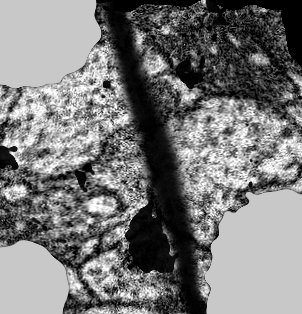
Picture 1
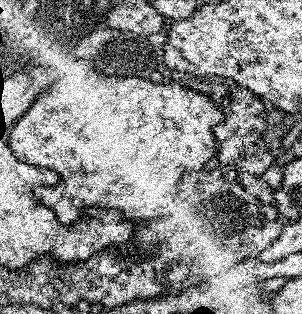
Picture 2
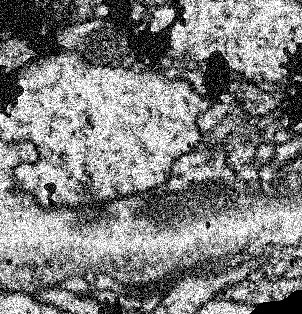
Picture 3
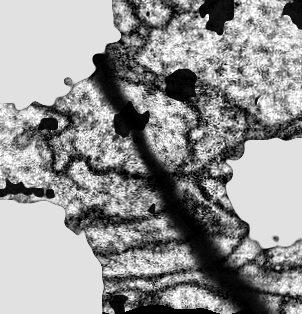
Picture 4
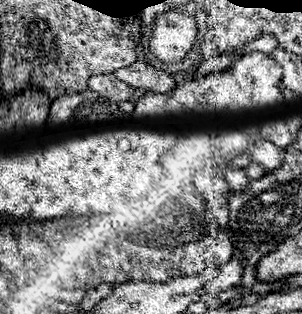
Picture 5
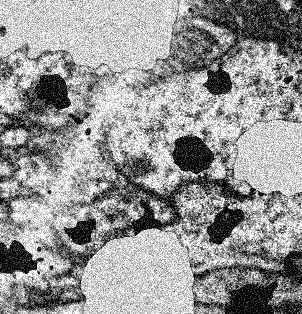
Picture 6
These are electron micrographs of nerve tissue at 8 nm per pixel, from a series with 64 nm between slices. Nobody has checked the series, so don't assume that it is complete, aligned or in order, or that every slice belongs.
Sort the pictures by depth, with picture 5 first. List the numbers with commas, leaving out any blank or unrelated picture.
5, 3, 2, 4, 1, 6

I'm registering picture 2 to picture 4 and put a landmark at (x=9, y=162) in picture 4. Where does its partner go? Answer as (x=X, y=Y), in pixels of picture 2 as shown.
(x=10, y=218)

